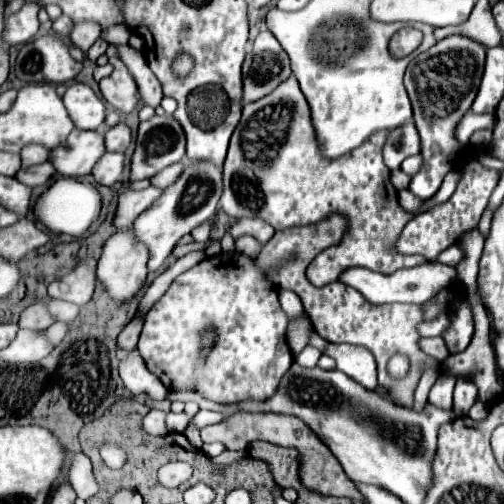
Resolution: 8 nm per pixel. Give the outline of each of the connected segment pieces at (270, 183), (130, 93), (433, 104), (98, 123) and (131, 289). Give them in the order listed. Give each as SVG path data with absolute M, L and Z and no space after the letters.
M290 75L290 79L282 81L280 87L274 89L270 95L254 103L244 103L242 119L234 129L228 147L228 157L224 163L224 193L220 205L234 219L260 217L266 223L270 223L274 229L318 223L332 213L344 215L348 221L348 231L342 241L318 253L307 267L306 276L316 287L323 287L336 281L342 271L356 265L368 267L384 275L390 275L404 267L416 267L426 261L422 259L422 255L392 253L394 239L398 239L402 227L412 219L412 213L400 207L398 191L390 183L390 169L382 161L382 145L386 135L388 131L376 131L374 135L370 135L370 139L366 139L362 147L350 151L350 155L342 155L338 159L322 159L322 153L318 151L318 139L310 123L310 105L302 95L296 77Z
M110 45L108 51L108 63L114 67L112 75L108 75L106 79L100 81L100 91L102 97L120 113L128 115L136 109L138 105L138 87L134 83L134 77L130 75L128 67L122 63L122 59L118 59L118 47Z
M452 35L414 57L406 69L404 85L412 101L414 121L422 143L420 155L424 159L420 171L412 177L410 191L420 199L434 197L444 175L452 169L454 157L462 149L462 143L456 139L456 127L476 97L484 71L484 57L486 49L480 43L468 37Z
M72 83L62 97L76 129L100 129L106 117L104 101L84 83Z
M132 229L118 231L106 241L106 245L102 249L102 255L100 255L100 261L98 261L98 281L106 287L106 291L110 293L112 299L116 299L116 301L130 299L138 293L138 289L146 281L146 273L148 273L146 263L148 263L146 245L138 243L134 239L134 231Z

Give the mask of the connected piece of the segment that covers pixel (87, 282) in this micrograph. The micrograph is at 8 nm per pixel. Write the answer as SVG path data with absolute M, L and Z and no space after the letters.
M86 257L76 263L76 267L62 279L48 285L48 295L54 299L72 301L76 305L86 305L92 299L96 287L96 259Z

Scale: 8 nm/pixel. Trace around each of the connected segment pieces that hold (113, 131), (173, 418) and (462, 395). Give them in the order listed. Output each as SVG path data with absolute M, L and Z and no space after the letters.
M118 123L110 129L106 129L104 133L104 143L106 143L106 151L118 151L118 153L124 153L126 147L130 145L132 141L132 133L128 129L128 125L124 123Z
M168 413L166 415L166 429L168 429L168 433L172 433L172 431L176 431L176 433L182 433L184 431L184 427L188 425L188 421L190 421L190 417L186 417L184 413Z
M458 377L456 381L456 389L454 389L454 415L456 417L466 417L470 407L476 403L478 399L478 389L474 383Z

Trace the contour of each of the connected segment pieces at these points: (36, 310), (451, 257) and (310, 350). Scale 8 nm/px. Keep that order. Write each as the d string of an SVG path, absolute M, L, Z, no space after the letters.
M50 297L42 299L42 301L38 301L38 303L30 305L30 307L26 307L26 309L22 311L22 315L20 315L18 325L20 325L20 327L26 327L26 329L36 329L36 331L50 327L56 319L54 319L54 317L48 313L48 309L46 309L48 299L50 299Z
M454 245L454 247L448 247L446 251L442 251L442 255L438 255L436 261L438 263L444 263L444 265L450 265L450 267L456 267L462 257L464 257L462 249L458 245Z
M308 345L308 347L296 357L296 361L298 361L302 367L316 367L320 355L322 355L322 353L320 353L316 347L310 347L310 345Z

